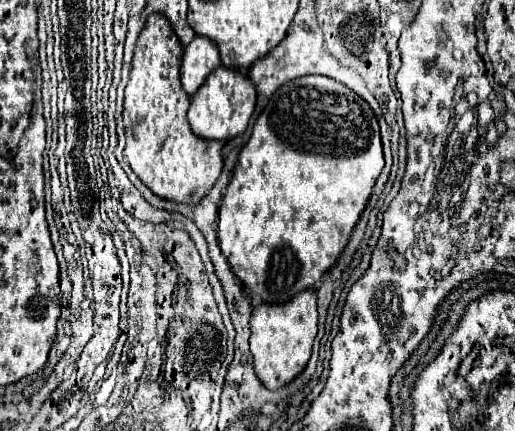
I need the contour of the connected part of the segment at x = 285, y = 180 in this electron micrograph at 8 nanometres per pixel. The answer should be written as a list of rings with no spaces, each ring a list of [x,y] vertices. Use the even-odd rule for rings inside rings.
[[[306,75],[306,77],[298,77],[294,81],[284,83],[268,101],[268,105],[264,107],[264,111],[260,113],[260,117],[254,123],[252,135],[248,139],[248,143],[244,145],[234,175],[226,187],[226,193],[220,201],[220,209],[218,209],[218,243],[222,249],[222,255],[228,259],[234,275],[244,283],[244,287],[248,287],[248,291],[252,295],[258,295],[264,303],[272,303],[272,305],[280,305],[280,303],[288,303],[290,299],[296,297],[296,293],[304,291],[304,289],[314,289],[316,281],[322,279],[322,275],[336,263],[336,259],[340,257],[340,253],[344,251],[344,247],[350,241],[350,235],[360,219],[360,213],[364,211],[370,195],[372,195],[372,187],[378,179],[378,175],[384,169],[384,157],[382,157],[382,141],[380,141],[380,129],[378,129],[378,121],[374,111],[368,107],[366,101],[358,99],[358,95],[354,95],[348,87],[340,85],[338,81],[330,79],[330,77],[320,77],[320,75]]]

